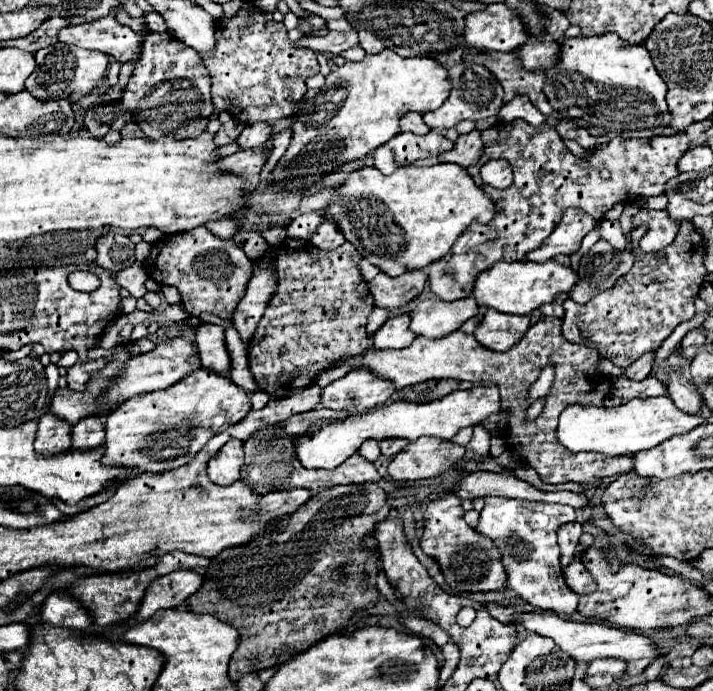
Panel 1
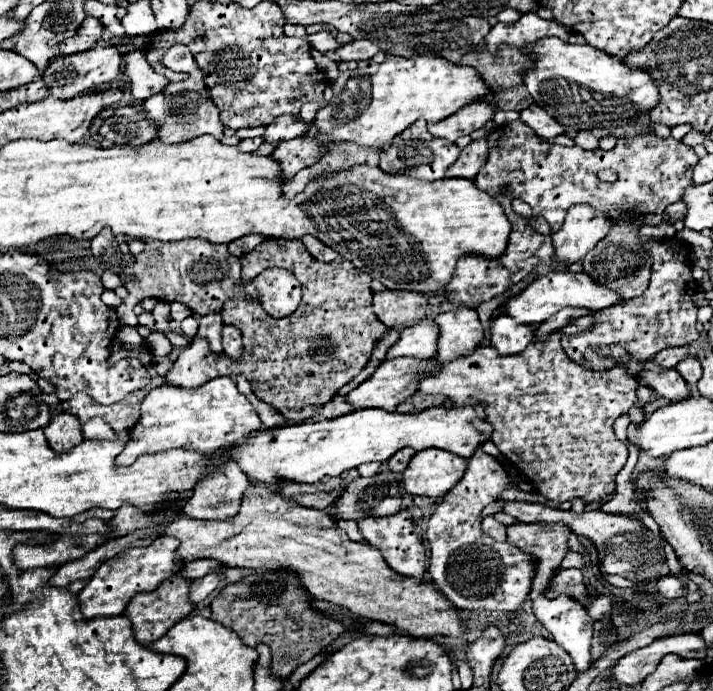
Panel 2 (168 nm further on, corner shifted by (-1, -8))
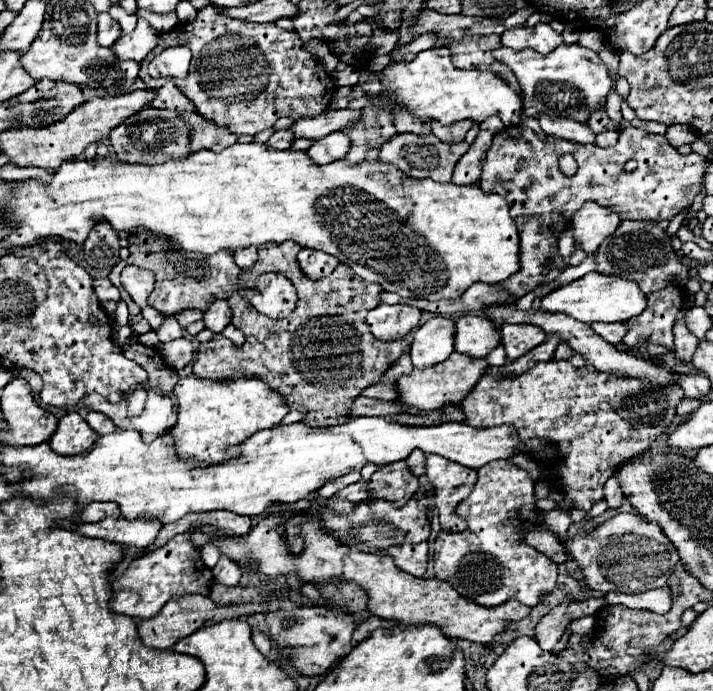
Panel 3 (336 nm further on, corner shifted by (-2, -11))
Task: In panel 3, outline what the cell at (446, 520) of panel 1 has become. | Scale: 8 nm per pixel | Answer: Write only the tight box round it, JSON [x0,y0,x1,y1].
[434,460,558,608]

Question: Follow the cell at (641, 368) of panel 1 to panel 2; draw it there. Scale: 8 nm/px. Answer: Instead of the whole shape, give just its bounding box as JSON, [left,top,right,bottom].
[653,347,689,367]

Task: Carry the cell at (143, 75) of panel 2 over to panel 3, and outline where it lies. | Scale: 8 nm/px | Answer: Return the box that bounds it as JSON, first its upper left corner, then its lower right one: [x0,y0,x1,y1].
[150,82,194,112]

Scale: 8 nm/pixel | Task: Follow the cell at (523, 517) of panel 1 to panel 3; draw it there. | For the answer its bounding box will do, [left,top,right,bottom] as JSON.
[568,618,596,636]

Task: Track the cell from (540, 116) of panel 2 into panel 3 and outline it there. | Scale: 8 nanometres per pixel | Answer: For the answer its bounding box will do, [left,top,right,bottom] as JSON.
[540,116,596,144]

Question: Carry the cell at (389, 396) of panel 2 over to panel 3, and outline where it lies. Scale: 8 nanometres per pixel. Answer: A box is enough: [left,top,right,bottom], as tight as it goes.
[398,352,490,412]

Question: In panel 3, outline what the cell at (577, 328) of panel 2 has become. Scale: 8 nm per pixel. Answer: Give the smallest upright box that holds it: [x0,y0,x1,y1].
[592,322,628,346]

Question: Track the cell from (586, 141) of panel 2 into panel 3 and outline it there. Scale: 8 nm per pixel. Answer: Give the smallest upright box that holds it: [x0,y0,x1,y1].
[596,130,618,148]

